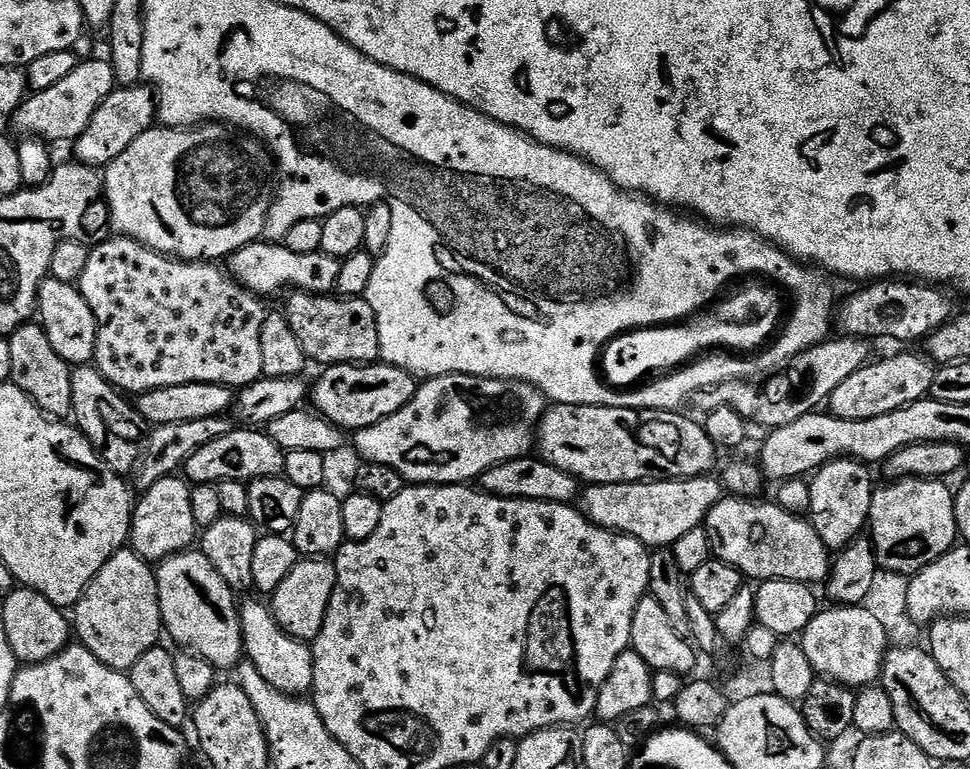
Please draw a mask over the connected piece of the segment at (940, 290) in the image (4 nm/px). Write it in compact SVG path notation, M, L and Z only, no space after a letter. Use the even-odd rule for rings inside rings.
M885 278L869 283L861 292L843 297L838 308L838 328L845 336L858 336L861 340L879 341L879 336L893 336L896 340L927 341L930 333L948 323L954 315L952 300L943 287L933 286L927 282L913 282L908 278Z

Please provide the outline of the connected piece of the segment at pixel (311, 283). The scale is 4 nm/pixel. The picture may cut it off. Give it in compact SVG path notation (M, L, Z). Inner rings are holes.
M257 242L247 244L245 248L239 248L227 257L226 268L233 280L238 281L243 288L261 298L272 296L283 288L322 296L335 289L340 261L322 251L294 254L294 250L284 247L280 242Z

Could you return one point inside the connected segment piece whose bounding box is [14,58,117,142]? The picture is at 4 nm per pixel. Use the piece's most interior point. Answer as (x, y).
(61, 113)

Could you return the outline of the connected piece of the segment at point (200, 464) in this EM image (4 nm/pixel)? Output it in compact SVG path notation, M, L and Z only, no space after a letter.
M236 426L232 431L222 434L222 438L214 438L214 442L198 446L198 450L194 450L194 454L190 454L190 458L184 463L182 472L193 485L216 485L223 480L251 482L258 478L283 476L285 455L269 438L267 431L252 426Z

